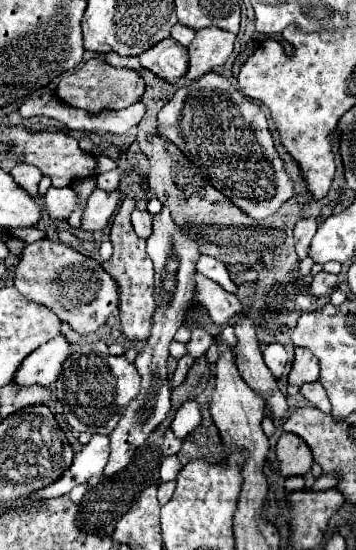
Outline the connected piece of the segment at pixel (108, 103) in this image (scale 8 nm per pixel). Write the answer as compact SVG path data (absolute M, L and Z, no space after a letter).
M101 58L87 60L73 74L61 76L59 84L57 84L57 96L65 104L69 104L73 108L87 110L91 114L97 114L97 112L103 112L103 110L123 110L123 108L139 102L143 92L145 92L145 82L135 70L115 68Z

